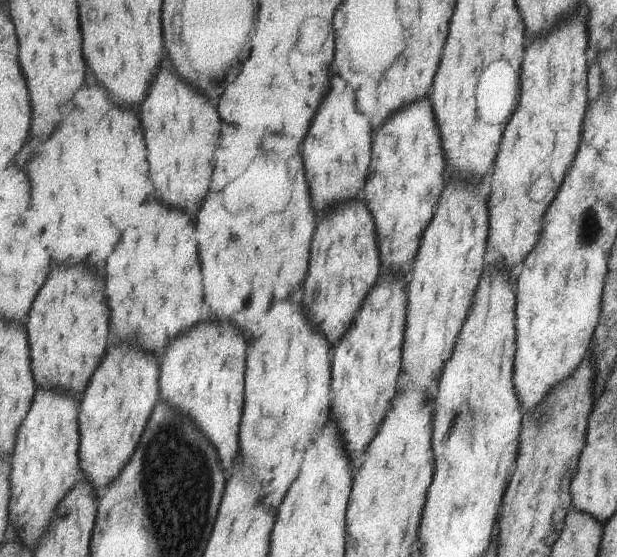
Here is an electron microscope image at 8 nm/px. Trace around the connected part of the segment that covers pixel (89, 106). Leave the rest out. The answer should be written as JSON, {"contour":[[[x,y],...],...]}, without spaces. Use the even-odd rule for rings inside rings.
{"contour":[[[97,80],[93,82],[93,98],[91,82],[87,82],[87,86],[67,104],[65,110],[67,120],[61,122],[49,140],[43,142],[33,138],[33,124],[25,138],[31,150],[31,162],[26,169],[30,181],[27,209],[31,208],[33,214],[43,220],[45,230],[41,240],[47,244],[51,256],[57,254],[55,262],[105,264],[107,282],[107,274],[127,272],[125,254],[117,256],[119,262],[115,262],[111,270],[109,258],[113,256],[113,244],[117,246],[117,242],[133,230],[133,218],[129,216],[145,200],[155,196],[155,188],[149,178],[149,150],[145,144],[145,132],[133,108],[121,108],[115,104]],[[115,214],[119,214],[119,220],[113,226]],[[89,238],[95,238],[95,242],[89,242]],[[51,240],[55,240],[55,244],[51,244]]]}

